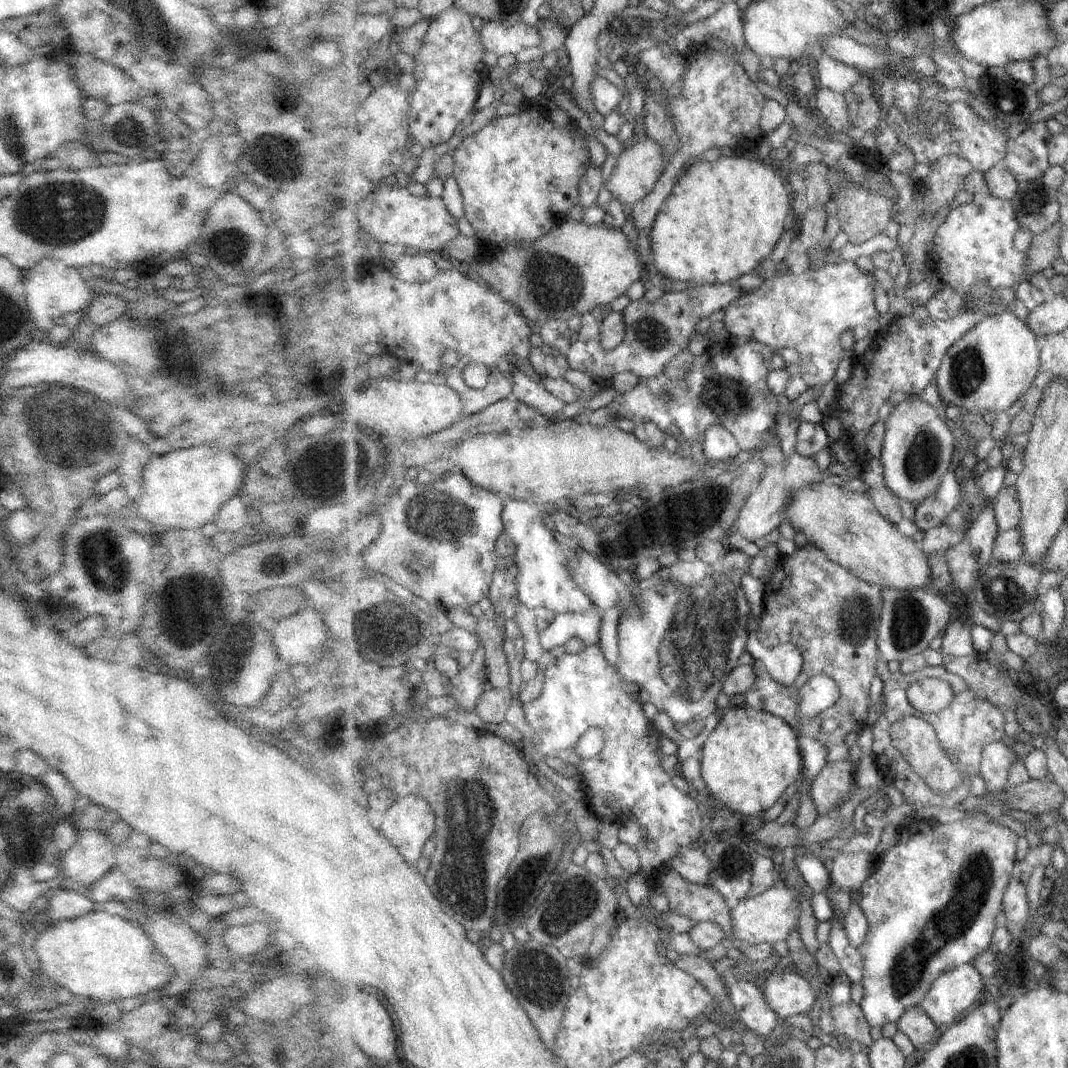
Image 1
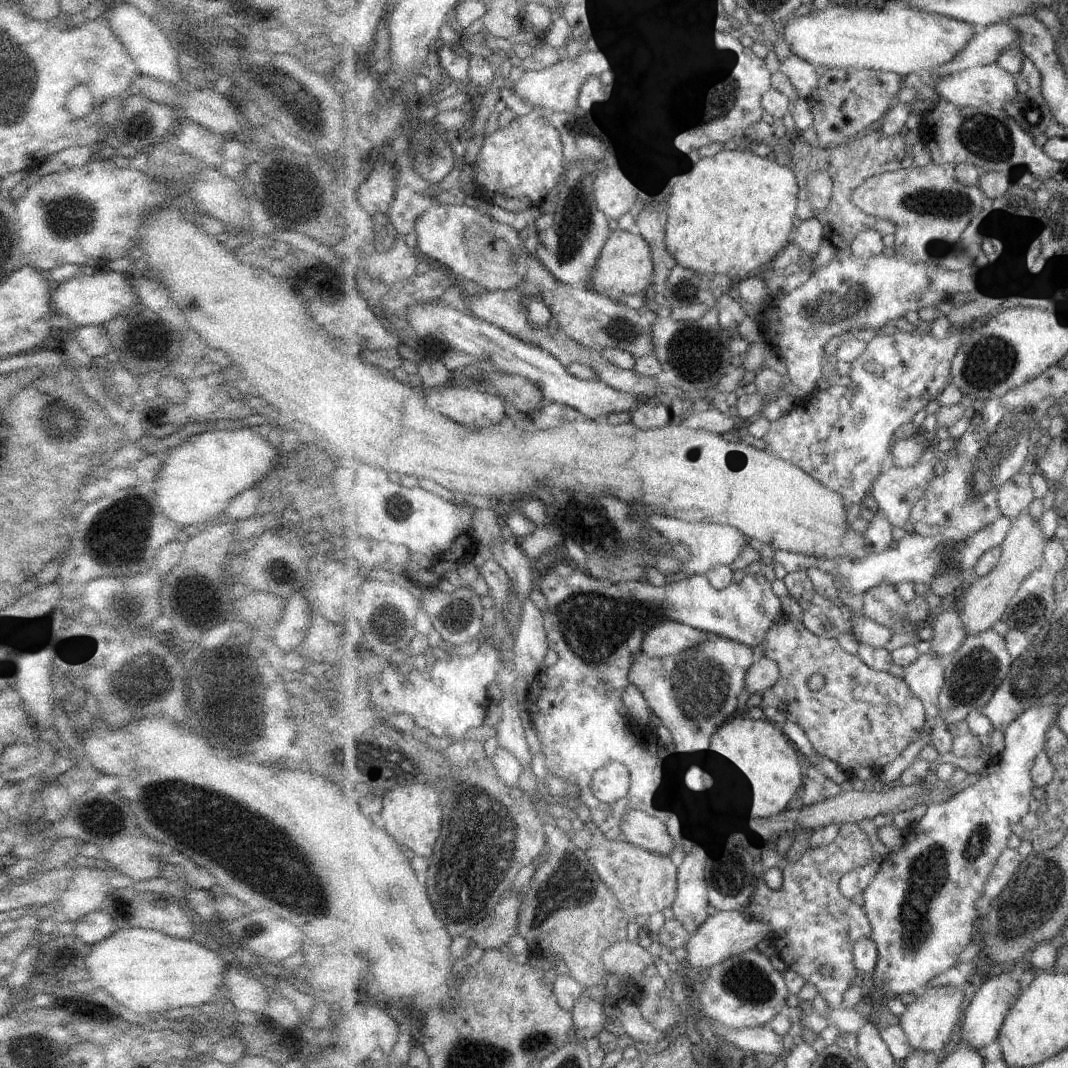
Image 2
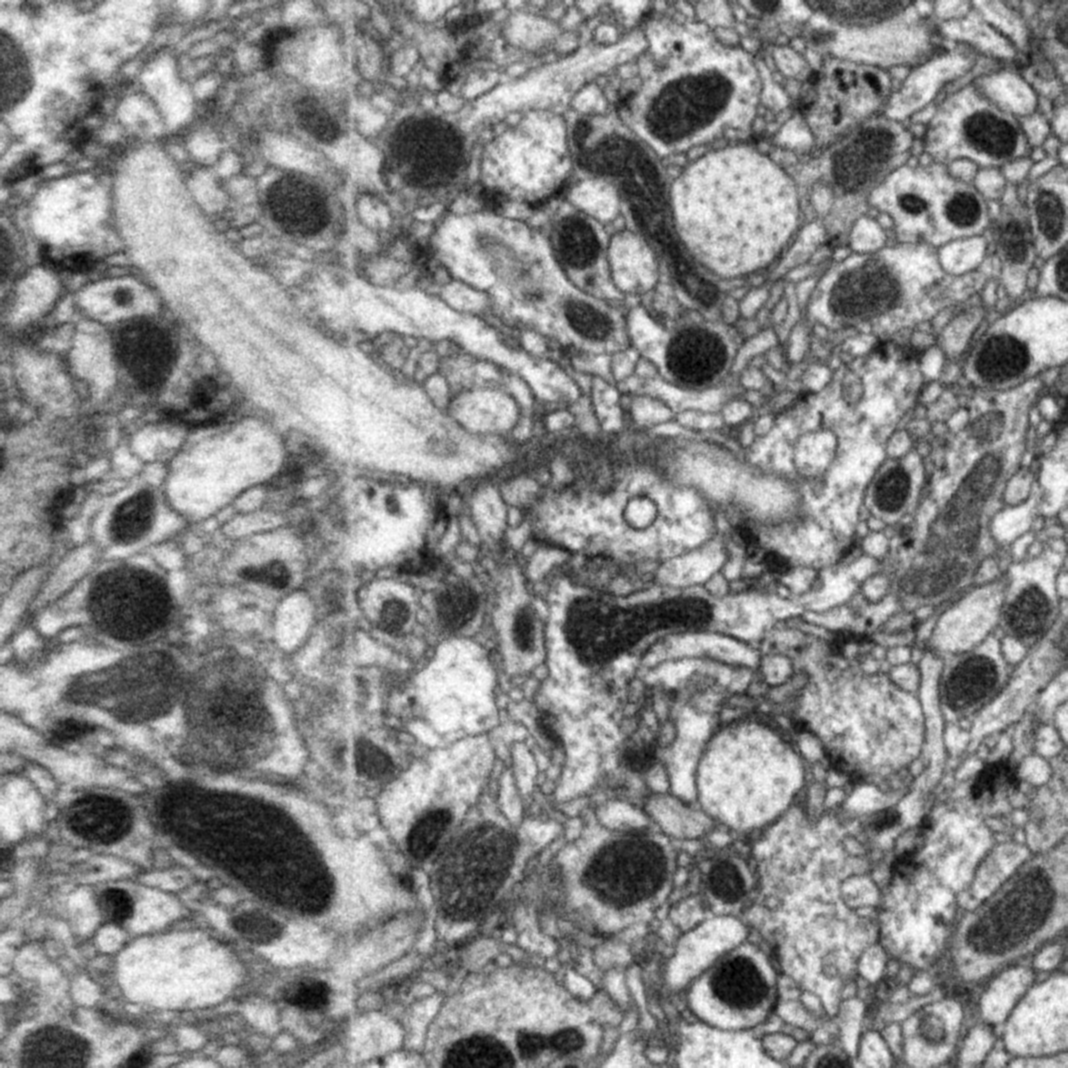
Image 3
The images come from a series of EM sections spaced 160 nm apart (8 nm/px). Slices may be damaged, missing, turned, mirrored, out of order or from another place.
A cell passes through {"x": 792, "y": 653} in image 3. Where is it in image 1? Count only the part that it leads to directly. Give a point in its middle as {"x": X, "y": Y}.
{"x": 829, "y": 613}

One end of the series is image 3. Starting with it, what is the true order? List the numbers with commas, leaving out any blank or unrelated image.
3, 2, 1

